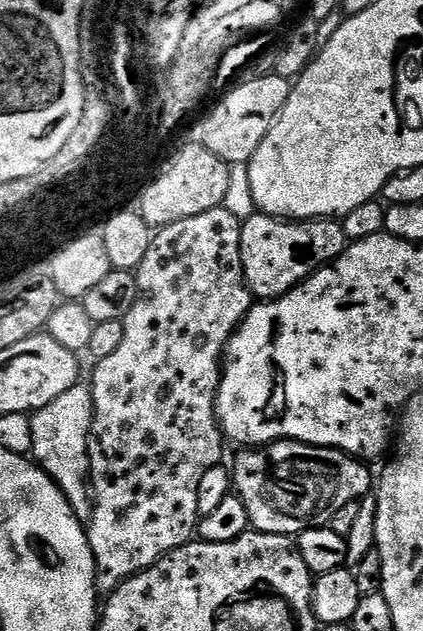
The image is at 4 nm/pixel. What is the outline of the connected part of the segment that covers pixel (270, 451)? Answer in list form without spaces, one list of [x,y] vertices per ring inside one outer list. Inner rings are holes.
[[[276,440],[262,447],[242,450],[232,463],[232,488],[248,510],[250,528],[277,536],[297,537],[306,528],[329,525],[332,514],[348,502],[359,501],[371,495],[372,480],[365,463],[359,457],[341,452],[339,448],[316,448],[313,444],[300,444],[297,440]]]

